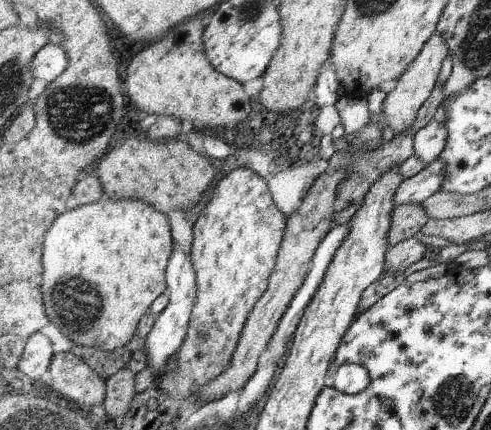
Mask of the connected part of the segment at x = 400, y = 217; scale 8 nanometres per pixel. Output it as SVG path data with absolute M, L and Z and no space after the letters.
M420 203L395 205L389 233L389 247L414 238L428 221L425 207Z

